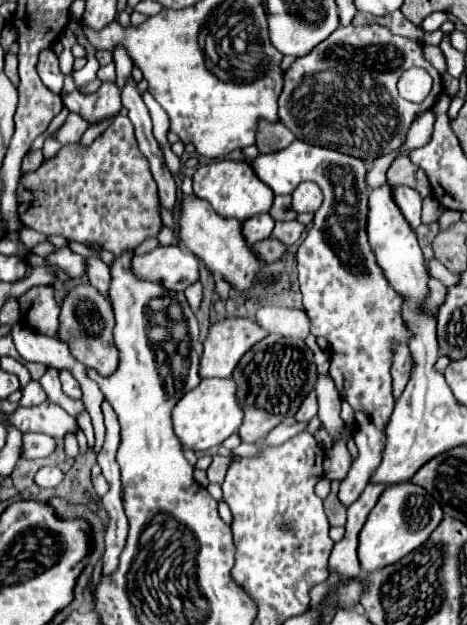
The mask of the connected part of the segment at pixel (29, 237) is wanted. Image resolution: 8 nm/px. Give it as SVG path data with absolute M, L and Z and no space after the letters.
M23 226L22 230L19 231L20 240L24 243L28 250L32 250L33 247L39 243L46 242L47 236L43 235L29 227Z

